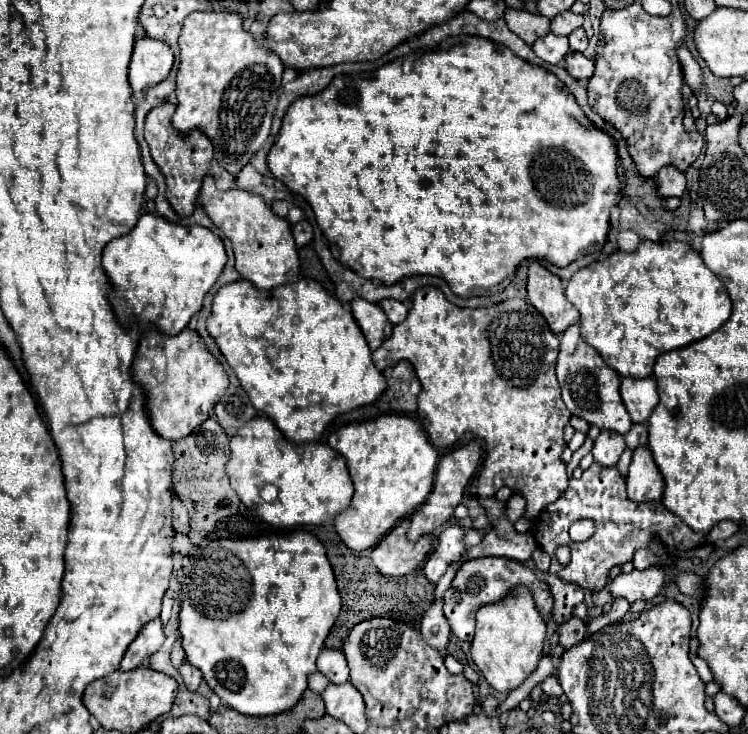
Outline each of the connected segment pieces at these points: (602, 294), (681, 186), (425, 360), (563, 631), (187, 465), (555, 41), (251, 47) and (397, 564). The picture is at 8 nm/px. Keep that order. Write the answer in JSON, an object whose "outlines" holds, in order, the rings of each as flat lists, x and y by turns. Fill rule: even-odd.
{"outlines":[[[642,240,634,252,618,250,602,262,594,262,586,268,580,268,566,286,566,298,580,312,582,340,590,344,618,376,624,378,620,394,634,424,646,424,652,410,658,404,656,380,648,378,652,376,656,358,662,352,688,346,700,340,702,336,708,336,710,332,718,330,730,318,732,312,732,302,724,284,714,276,714,272,706,268,700,254,692,246,678,240,668,242]],[[666,166,656,174,660,196,682,196,686,190,686,174,674,166]],[[426,286,414,294,408,318,394,326,392,336,372,352,372,360,380,370,400,360,408,360,414,366,422,384,418,418,436,448,450,446,450,440,466,432,470,432,472,439,476,437,484,442,484,470,476,478,478,498,490,498,502,486,508,486,526,498,526,518,536,518,568,486,562,452,566,448,564,426,570,420,570,412,560,398,560,386,554,374,558,344,560,340,548,328,544,316,526,300,512,298,490,308,472,310,454,306,438,288]],[[570,618,560,628,560,644,564,650,570,650,572,646,580,644,586,638,586,624,580,618]],[[208,418,196,432,174,442,174,490,190,514,190,540,192,544,202,542,218,522,234,516,240,508,240,498,230,486,226,476,226,464,230,458,230,438,222,432,214,418]],[[546,34,544,38,538,38,532,46,532,50,550,64,562,64,564,56,570,52,570,44,566,36,556,36,556,34]],[[192,12,182,26,180,36,180,68,176,78,176,96,178,106,172,116,172,126,180,132,190,132,200,128,214,144,216,160,222,168,232,174,238,174,244,164,262,148,270,134,272,116,278,106,280,94,280,78,284,72,284,64,268,52,264,46,256,42,256,38,244,30,242,14,234,12]],[[408,518,398,522,398,526,372,550,372,562,384,576,404,576,416,570,432,550,432,538,422,536,418,542,406,538]]]}

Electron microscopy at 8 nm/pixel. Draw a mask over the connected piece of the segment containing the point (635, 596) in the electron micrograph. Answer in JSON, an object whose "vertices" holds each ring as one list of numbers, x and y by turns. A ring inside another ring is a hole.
{"vertices":[[650,566,646,570,632,570,630,574,618,574,610,582,610,592,614,598,626,598,628,602,652,600,664,584,664,568]]}

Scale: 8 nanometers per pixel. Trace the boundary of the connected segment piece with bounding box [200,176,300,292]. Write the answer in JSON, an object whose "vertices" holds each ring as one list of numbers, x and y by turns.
{"vertices":[[206,176,200,190,200,204,212,222,232,240,236,254,236,270,244,280,250,280,258,290,272,292,274,288,296,282,300,274,300,258,290,232,290,224,272,212,262,196,242,188,220,190,214,176]]}

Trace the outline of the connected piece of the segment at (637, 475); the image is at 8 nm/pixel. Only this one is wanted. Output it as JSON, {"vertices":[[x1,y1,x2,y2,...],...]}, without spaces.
{"vertices":[[648,448,634,450,626,484,628,484,630,500,654,502,654,500,662,498,664,480,662,480,662,474,658,472,658,466,654,464]]}

